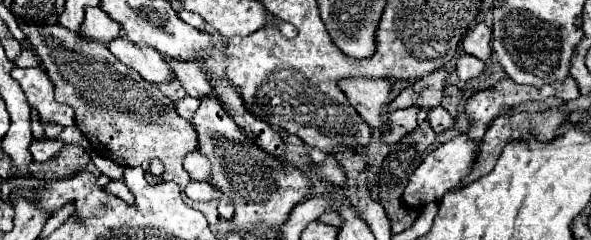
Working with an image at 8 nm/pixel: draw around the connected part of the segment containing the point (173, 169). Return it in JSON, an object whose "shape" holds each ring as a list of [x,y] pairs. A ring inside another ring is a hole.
{"shape":[[[18,16],[16,22],[20,24],[34,52],[42,60],[42,68],[48,72],[56,88],[56,102],[74,108],[76,126],[88,138],[94,152],[118,162],[124,168],[144,166],[152,158],[162,160],[162,180],[176,182],[180,186],[185,204],[200,210],[210,224],[220,222],[216,210],[219,199],[198,202],[189,199],[184,193],[190,178],[182,168],[182,160],[188,152],[198,148],[198,136],[190,122],[174,112],[172,100],[164,98],[156,84],[142,80],[138,72],[120,64],[120,60],[110,54],[106,44],[82,38],[78,32],[70,32],[60,24],[24,24],[24,20],[20,20]]]}

